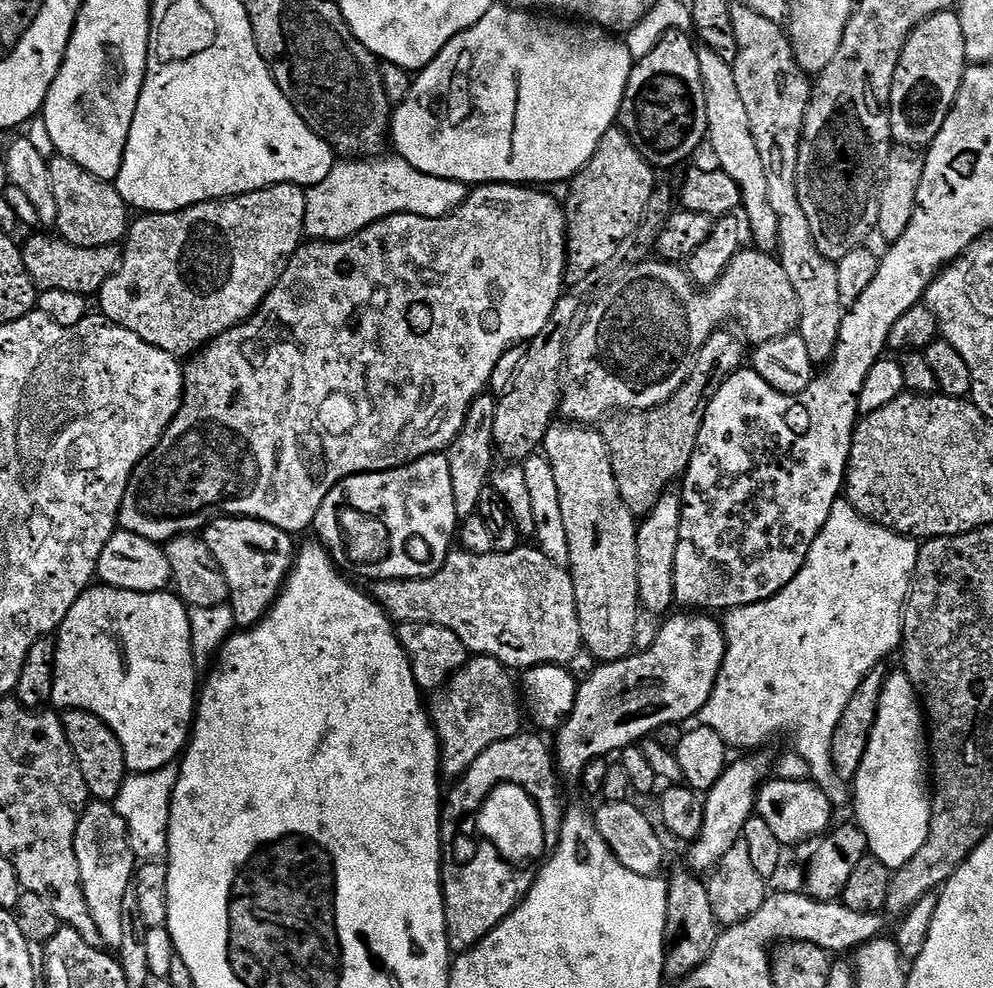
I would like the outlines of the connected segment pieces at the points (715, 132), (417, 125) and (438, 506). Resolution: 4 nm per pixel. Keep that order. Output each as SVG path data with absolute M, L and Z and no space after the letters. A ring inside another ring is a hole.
M697 47L698 70L702 70L702 82L706 90L706 118L708 119L707 143L716 151L715 163L719 171L730 174L740 187L742 212L748 215L746 228L752 231L752 240L757 249L769 254L775 253L780 246L778 226L780 219L770 204L770 186L767 185L766 169L762 163L762 154L754 143L754 134L750 131L750 117L746 114L746 105L738 94L738 85L734 79L734 70L730 62L725 62L714 50Z
M497 2L473 28L459 32L425 68L419 69L418 75L412 81L412 89L406 102L395 105L390 129L391 147L393 149L396 147L395 155L399 159L405 160L422 174L430 174L434 178L450 178L469 186L482 184L552 186L548 184L556 184L559 180L571 181L572 177L588 164L588 159L594 154L594 150L598 150L602 134L606 134L606 130L610 130L617 123L622 98L634 63L631 50L620 40L623 39L617 38L611 31L588 22L581 24L569 22L564 18L553 18L548 14L537 14L532 10L514 8L507 3Z
M447 455L423 456L412 464L403 464L401 468L391 468L385 472L360 472L357 476L339 480L322 502L322 507L328 508L328 512L318 512L316 516L320 524L316 528L324 528L324 520L328 520L328 516L332 516L332 528L336 528L336 524L340 524L340 512L352 512L352 508L344 508L344 504L356 504L356 512L360 512L360 516L376 516L380 536L384 536L384 544L388 544L388 548L384 548L384 556L380 556L376 564L364 564L364 578L369 581L426 578L442 570L448 553L453 551L458 536L458 517L454 510L454 489L450 487Z

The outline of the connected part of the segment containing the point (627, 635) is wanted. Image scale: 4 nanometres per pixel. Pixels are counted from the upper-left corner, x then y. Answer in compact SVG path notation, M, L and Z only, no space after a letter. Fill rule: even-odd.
M564 422L553 423L549 428L542 452L554 466L554 482L562 502L562 523L566 525L566 542L570 546L568 568L576 591L578 626L583 647L594 654L598 662L609 664L615 660L624 660L633 655L637 647L636 627L642 617L638 594L638 520L626 502L622 502L618 482L612 473L612 453L604 441L603 431L592 426L569 426Z

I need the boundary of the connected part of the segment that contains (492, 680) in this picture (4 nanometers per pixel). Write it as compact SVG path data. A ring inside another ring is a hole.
M473 655L463 668L459 668L448 683L435 693L430 700L430 715L432 727L436 730L436 737L440 740L440 758L442 772L445 777L459 778L467 772L478 757L490 746L503 740L515 740L521 735L520 723L526 720L522 711L522 696L518 691L518 684L512 681L513 673L489 656Z

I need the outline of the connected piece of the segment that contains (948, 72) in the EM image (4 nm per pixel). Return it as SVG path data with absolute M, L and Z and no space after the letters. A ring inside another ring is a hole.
M955 11L939 12L926 18L912 31L906 46L900 52L898 70L894 70L894 86L890 94L890 130L892 139L904 150L927 150L938 138L942 126L946 126L946 118L958 98L960 83L964 77L964 69L970 61L966 54L966 38L962 38L962 22Z

